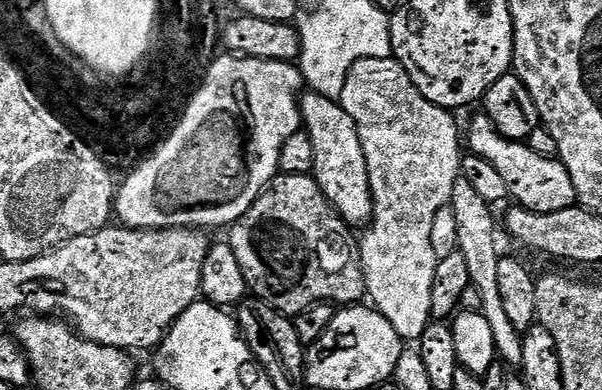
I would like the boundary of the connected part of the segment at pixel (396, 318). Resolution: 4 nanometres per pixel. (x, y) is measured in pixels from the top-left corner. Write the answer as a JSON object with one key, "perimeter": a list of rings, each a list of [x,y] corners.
{"perimeter":[[[393,56],[366,58],[348,71],[344,83],[341,107],[356,123],[365,147],[370,175],[370,190],[374,196],[374,220],[361,234],[362,269],[366,275],[366,290],[373,308],[392,323],[403,342],[421,342],[424,331],[432,323],[430,312],[434,302],[434,280],[438,274],[439,255],[432,245],[432,227],[437,212],[449,206],[454,185],[460,180],[464,145],[458,142],[455,114],[433,105],[412,83],[408,71]]]}

